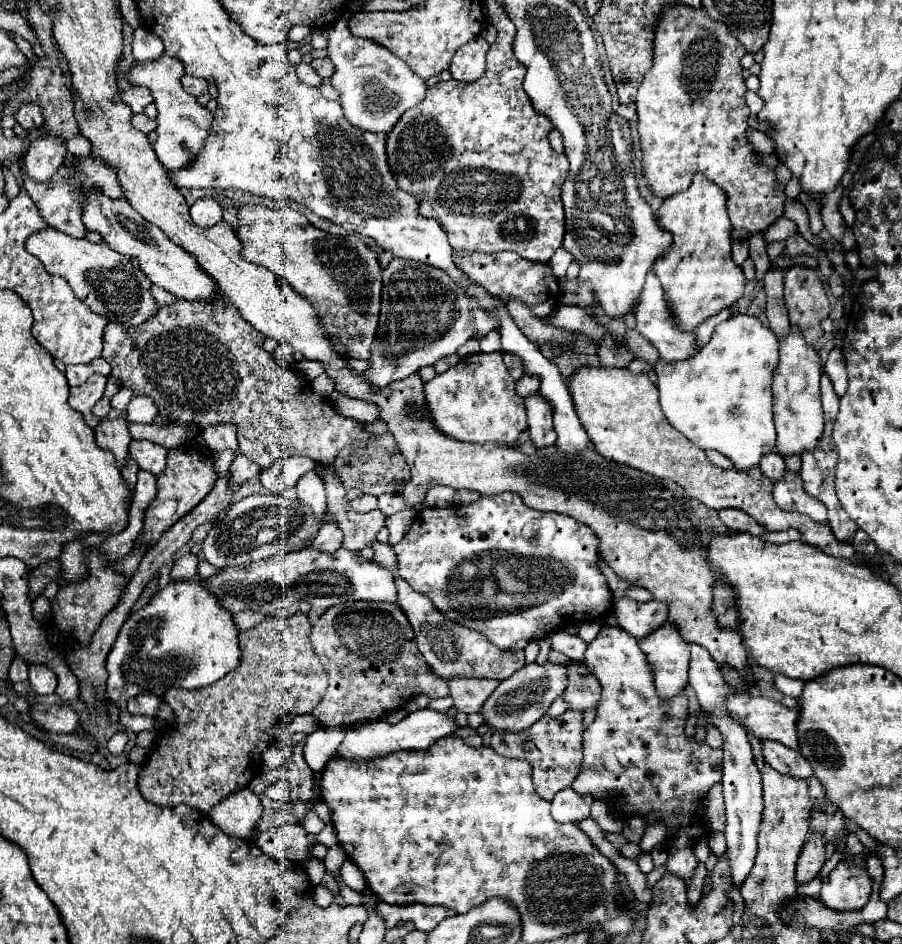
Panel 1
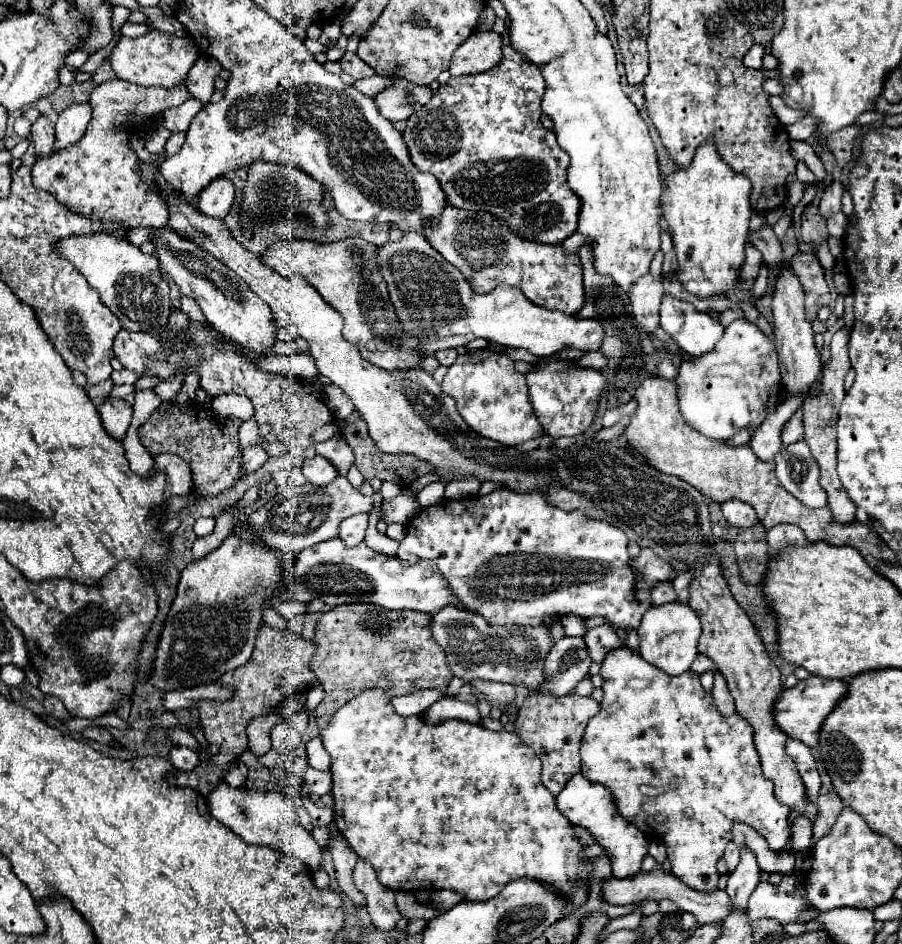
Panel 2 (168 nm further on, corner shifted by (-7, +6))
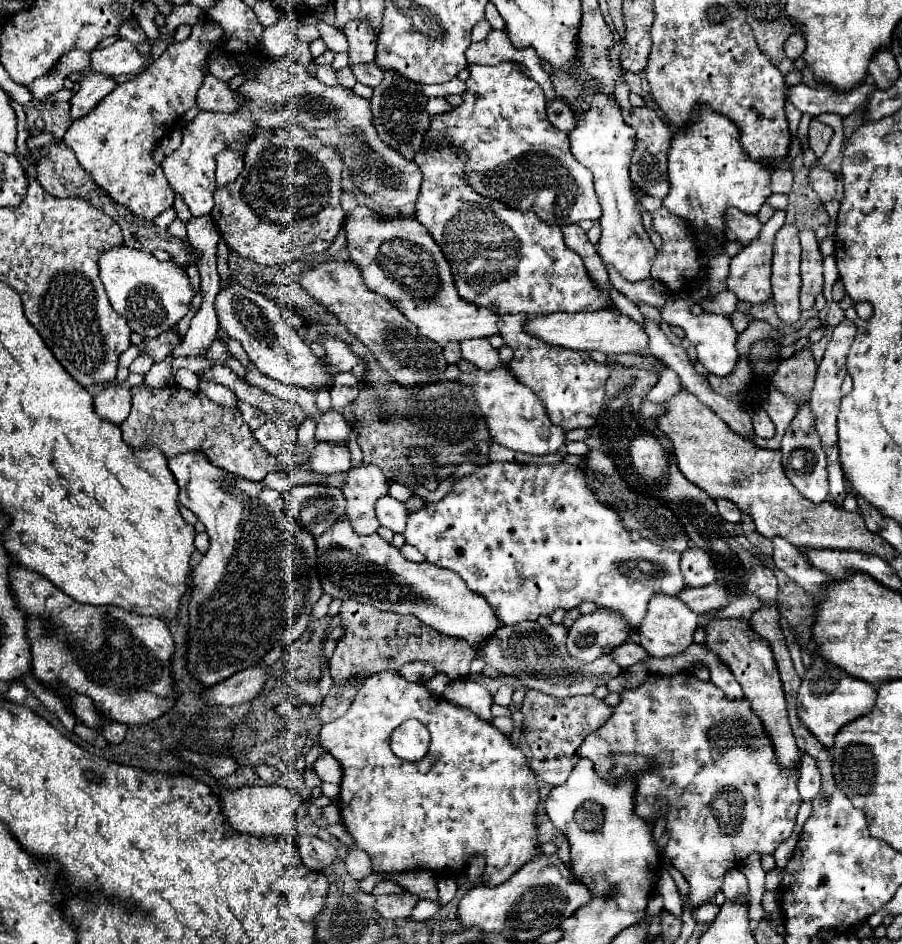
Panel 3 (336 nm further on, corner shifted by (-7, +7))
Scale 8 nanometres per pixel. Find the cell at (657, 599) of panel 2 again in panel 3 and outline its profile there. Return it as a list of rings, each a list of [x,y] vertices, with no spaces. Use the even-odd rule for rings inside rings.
[[[712,582],[702,588],[686,588],[682,590],[676,598],[688,604],[688,608],[696,614],[706,614],[706,612],[718,612],[730,602],[730,594],[720,582]]]

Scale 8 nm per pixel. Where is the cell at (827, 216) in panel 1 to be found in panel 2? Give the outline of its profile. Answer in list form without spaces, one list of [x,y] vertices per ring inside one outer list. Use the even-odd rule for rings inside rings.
[[[832,181],[830,187],[824,191],[824,195],[820,199],[820,215],[824,219],[828,219],[832,213],[836,213],[836,211],[842,209],[842,205],[840,205],[842,191],[844,191],[844,187],[842,187],[840,181]]]

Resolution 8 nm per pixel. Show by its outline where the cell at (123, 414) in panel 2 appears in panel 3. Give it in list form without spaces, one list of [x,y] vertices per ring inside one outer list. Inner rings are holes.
[[[108,386],[100,396],[94,398],[98,416],[114,424],[122,424],[130,414],[130,390],[126,386]]]

